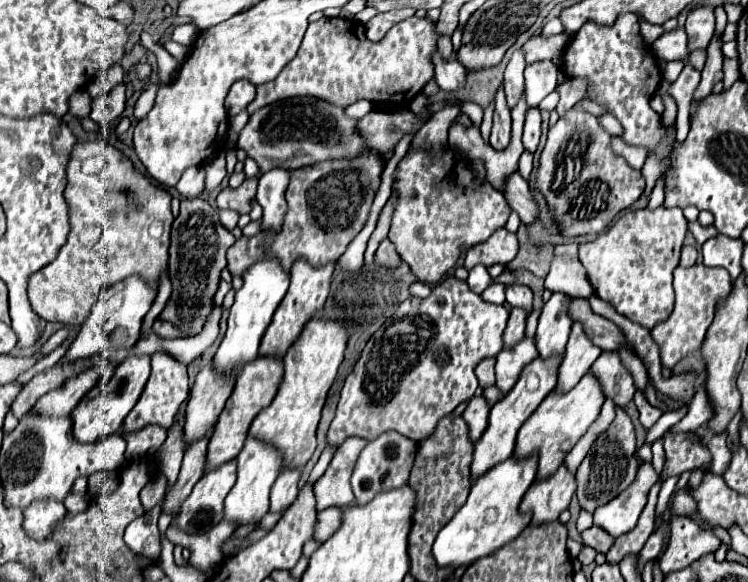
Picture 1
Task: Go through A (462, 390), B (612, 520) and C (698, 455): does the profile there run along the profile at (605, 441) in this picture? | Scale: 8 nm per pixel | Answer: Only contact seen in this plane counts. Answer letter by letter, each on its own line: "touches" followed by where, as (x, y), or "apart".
A: apart
B: touches (622, 491)
C: apart

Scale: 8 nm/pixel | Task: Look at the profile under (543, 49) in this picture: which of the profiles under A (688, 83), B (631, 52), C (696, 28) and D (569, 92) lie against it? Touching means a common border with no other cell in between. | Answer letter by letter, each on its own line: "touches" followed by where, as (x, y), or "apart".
A: apart
B: touches (568, 41)
C: apart
D: apart

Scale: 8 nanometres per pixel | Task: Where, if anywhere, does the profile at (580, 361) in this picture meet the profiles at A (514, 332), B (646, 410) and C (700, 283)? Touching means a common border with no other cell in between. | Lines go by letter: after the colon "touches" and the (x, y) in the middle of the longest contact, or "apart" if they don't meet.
A: apart
B: apart
C: apart

